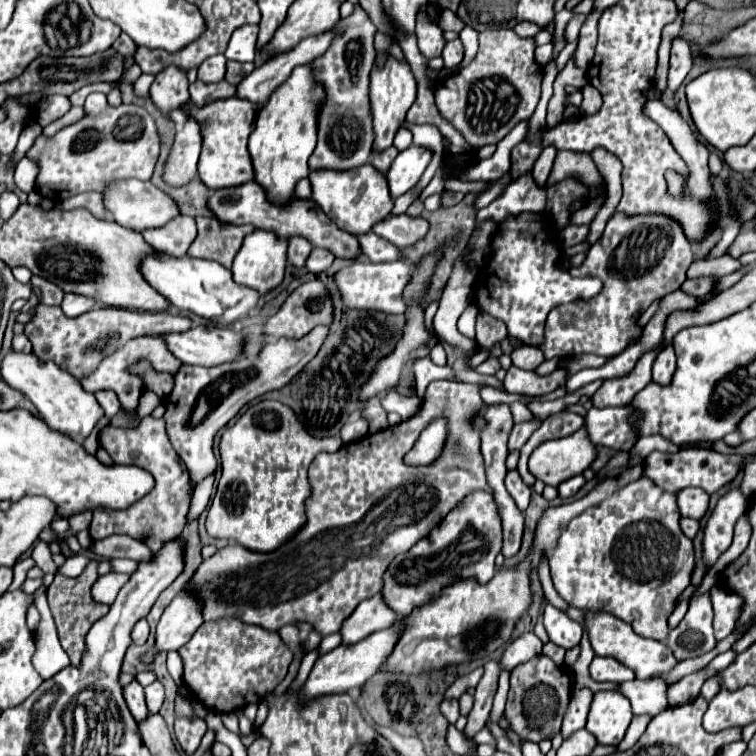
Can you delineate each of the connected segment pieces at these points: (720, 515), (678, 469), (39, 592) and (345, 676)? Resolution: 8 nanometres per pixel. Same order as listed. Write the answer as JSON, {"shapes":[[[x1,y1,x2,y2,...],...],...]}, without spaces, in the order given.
{"shapes":[[[740,489,726,493,718,501,718,505,714,507,714,511,708,519,708,525,704,529,706,563,714,563,730,547,734,525,744,509,746,509,746,497,740,493]],[[690,445,690,447,680,447,678,453,666,453,664,457,660,451,650,453,646,459,646,475,658,487,666,491,682,491,686,487,700,487,712,495,720,491,722,487,726,487,728,483,732,483,744,463,746,463,746,457,742,455,724,455,704,445]],[[44,585,34,591,34,605,40,611,42,619,36,627,36,653,34,653,32,663,42,679,50,679,60,669,68,667,70,659,66,657,66,653,62,653,56,625,54,625,52,613,46,603,46,587]],[[392,625,388,629,376,631,368,637,364,637,358,643,352,645,340,645,330,653,324,653,318,657,318,661,314,663,306,683,302,685,302,695,312,699,312,697,320,697,320,695,332,695,332,693,348,693,350,689,358,689,362,687,378,669,380,665,388,659,388,655,392,653,392,649,396,647,398,639,404,633,404,625]]]}

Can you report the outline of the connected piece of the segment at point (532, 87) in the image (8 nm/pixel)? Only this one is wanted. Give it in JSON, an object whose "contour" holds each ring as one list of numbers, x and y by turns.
{"contour":[[492,29,480,33,480,47,476,57,460,71,444,77,434,95,436,107,472,145,484,147,500,143,518,121,532,117,540,101,542,65,534,57,536,41,522,39,514,29]]}

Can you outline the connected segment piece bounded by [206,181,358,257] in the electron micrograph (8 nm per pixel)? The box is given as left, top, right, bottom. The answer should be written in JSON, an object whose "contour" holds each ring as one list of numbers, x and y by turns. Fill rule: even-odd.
{"contour":[[248,181,238,187,226,187,226,189,216,189,208,191,208,209,212,211,214,217,218,217,224,223,230,225,254,225,256,229,272,231,280,239,288,239,292,235,302,235,306,237,314,247,326,247,338,257,356,257,358,255,358,241,350,233,338,229,334,223,328,221,328,215,322,213,314,203,310,207,308,201,294,199,290,203,290,209,276,209,276,205,270,205,266,201,266,193,262,193,262,187,256,181]]}

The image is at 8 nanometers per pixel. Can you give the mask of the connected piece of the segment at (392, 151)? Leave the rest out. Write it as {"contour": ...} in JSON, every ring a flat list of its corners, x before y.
{"contour":[[390,147,390,149,384,149,384,151,378,151,378,153,374,153,372,155,372,165,380,171,380,173,386,173,386,169,392,165,392,161,396,159,396,155,398,155,398,151,396,151,396,147]]}

